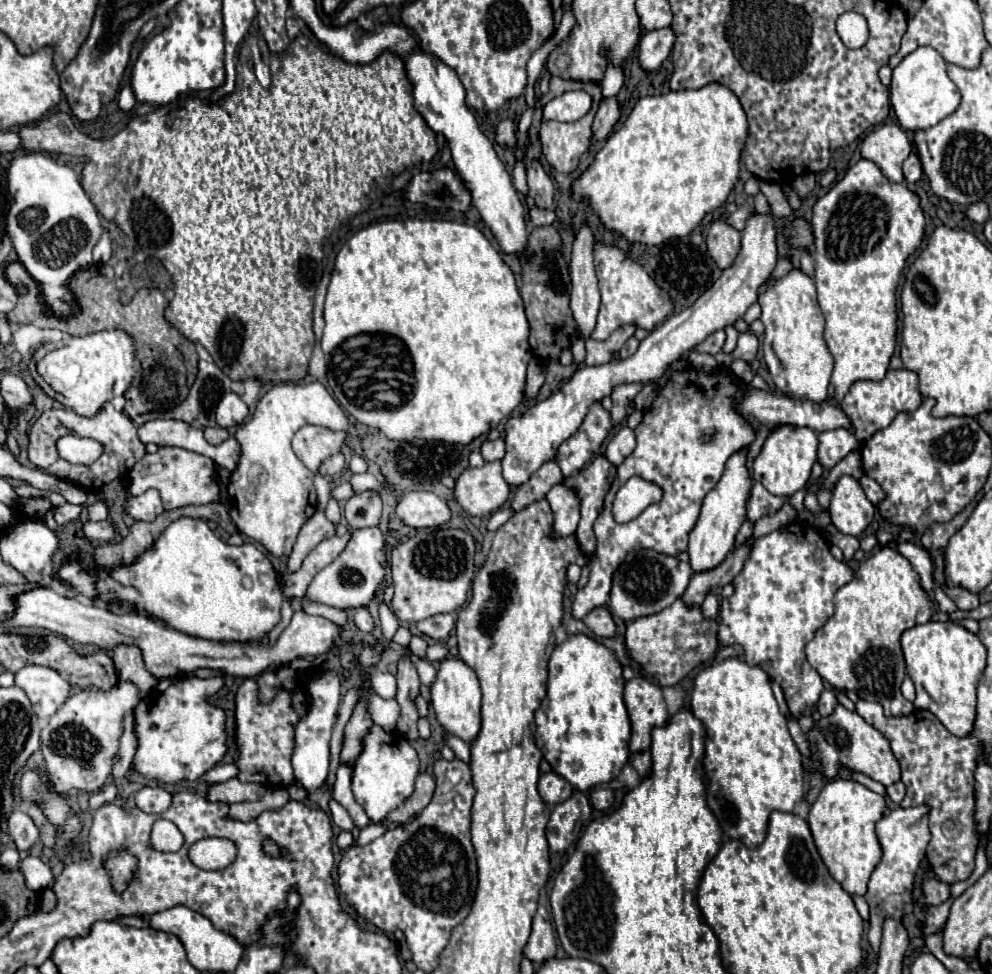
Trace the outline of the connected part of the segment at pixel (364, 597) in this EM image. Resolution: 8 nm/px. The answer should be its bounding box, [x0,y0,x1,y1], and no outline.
[290,528,386,610]

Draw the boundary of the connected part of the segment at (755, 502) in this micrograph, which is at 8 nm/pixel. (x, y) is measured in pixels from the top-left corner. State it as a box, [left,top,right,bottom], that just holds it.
[746,482,784,522]

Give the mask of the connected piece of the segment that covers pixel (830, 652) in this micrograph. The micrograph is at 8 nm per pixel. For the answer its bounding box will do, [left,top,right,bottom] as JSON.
[804,548,932,716]

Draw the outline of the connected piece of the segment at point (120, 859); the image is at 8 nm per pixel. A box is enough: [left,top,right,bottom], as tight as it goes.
[104,848,136,894]

